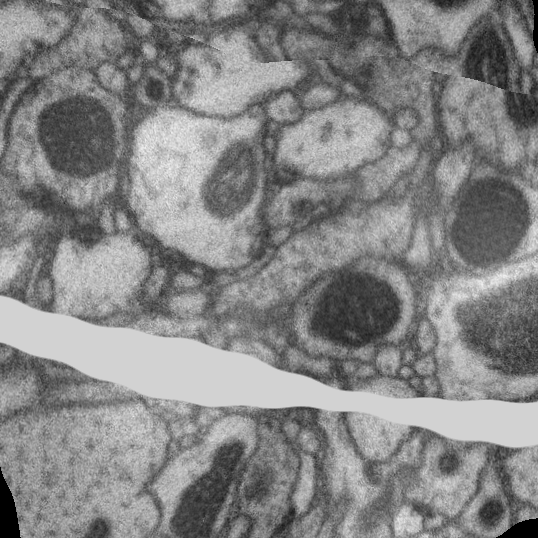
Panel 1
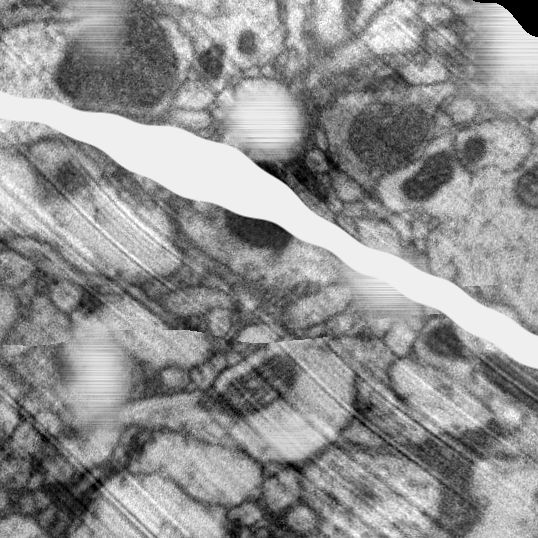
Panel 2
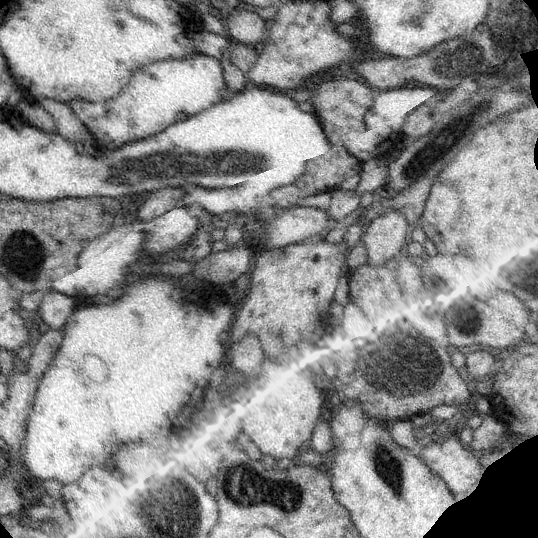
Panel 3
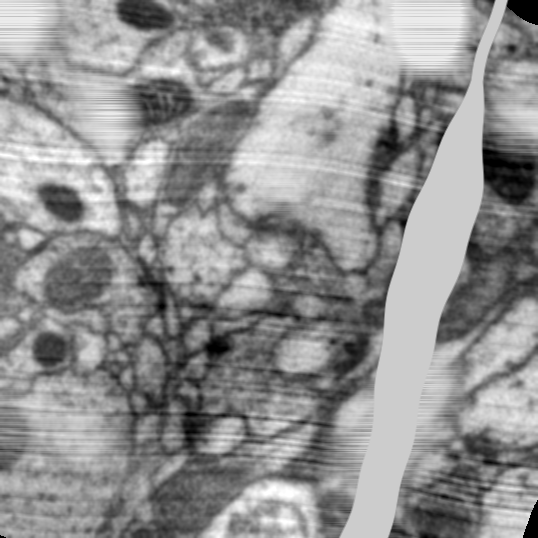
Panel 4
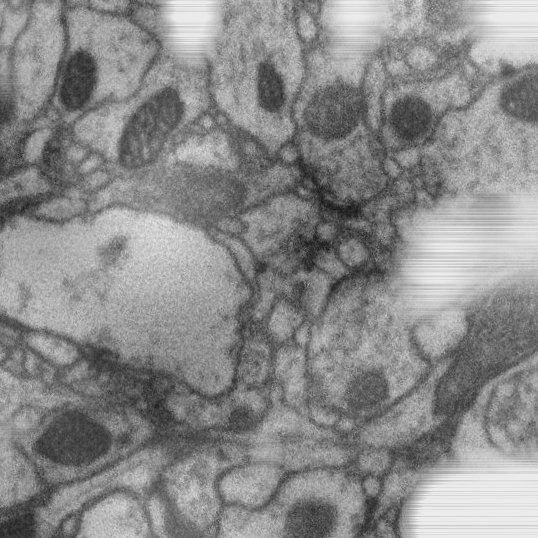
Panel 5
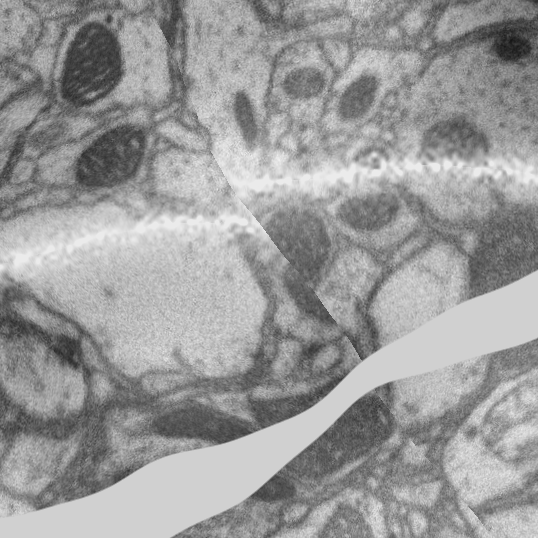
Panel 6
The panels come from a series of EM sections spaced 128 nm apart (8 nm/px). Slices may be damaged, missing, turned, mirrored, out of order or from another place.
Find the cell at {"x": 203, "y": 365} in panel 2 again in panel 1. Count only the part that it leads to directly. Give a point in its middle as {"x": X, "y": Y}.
{"x": 284, "y": 108}

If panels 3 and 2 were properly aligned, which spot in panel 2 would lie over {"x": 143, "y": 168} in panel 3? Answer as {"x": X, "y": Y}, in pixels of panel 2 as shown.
{"x": 165, "y": 414}

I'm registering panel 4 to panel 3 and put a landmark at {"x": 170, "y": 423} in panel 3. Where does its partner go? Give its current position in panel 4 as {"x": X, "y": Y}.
{"x": 274, "y": 91}

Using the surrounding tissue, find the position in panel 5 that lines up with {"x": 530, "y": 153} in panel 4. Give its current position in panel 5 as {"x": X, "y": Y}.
{"x": 52, "y": 457}

